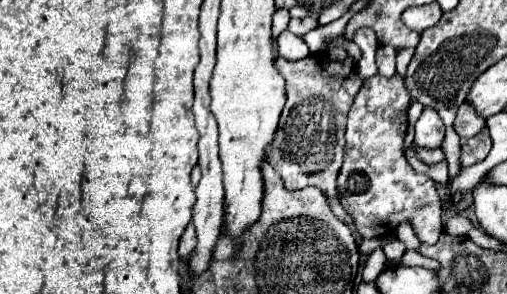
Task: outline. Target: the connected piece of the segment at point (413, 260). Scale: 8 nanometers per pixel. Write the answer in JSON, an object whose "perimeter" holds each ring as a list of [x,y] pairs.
{"perimeter":[[[405,250],[405,254],[401,256],[399,262],[403,266],[423,266],[423,268],[429,268],[429,270],[437,270],[437,262],[435,260],[429,260],[427,256],[421,256],[415,250]]]}

